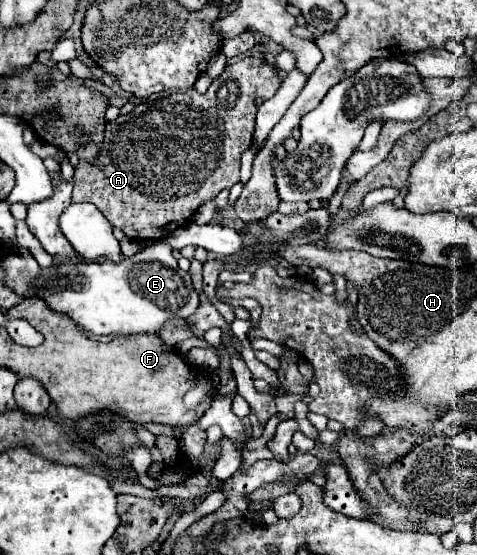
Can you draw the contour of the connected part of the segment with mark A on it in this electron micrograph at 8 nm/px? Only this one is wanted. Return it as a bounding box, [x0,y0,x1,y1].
[72,56,280,240]

